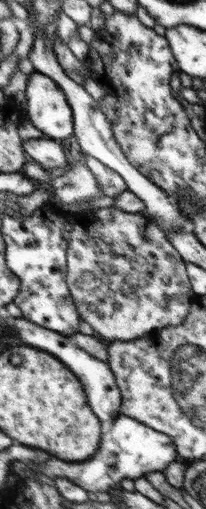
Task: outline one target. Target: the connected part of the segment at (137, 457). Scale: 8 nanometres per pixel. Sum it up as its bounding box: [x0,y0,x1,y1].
[36,414,177,491]

